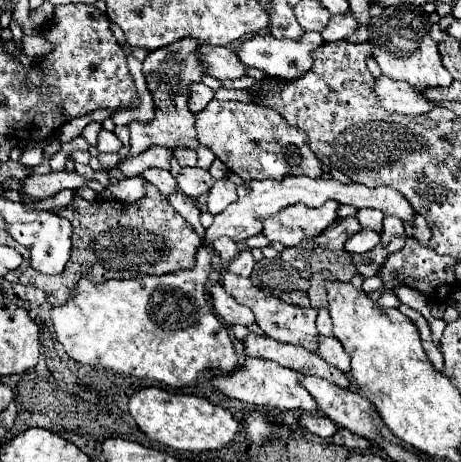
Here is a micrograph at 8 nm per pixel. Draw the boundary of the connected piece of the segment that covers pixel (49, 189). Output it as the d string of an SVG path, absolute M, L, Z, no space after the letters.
M58 171L58 173L48 173L48 175L30 175L20 185L22 185L22 193L26 193L28 197L46 199L46 197L56 195L62 189L84 187L84 183L88 183L88 179L80 177L76 171L74 173Z

